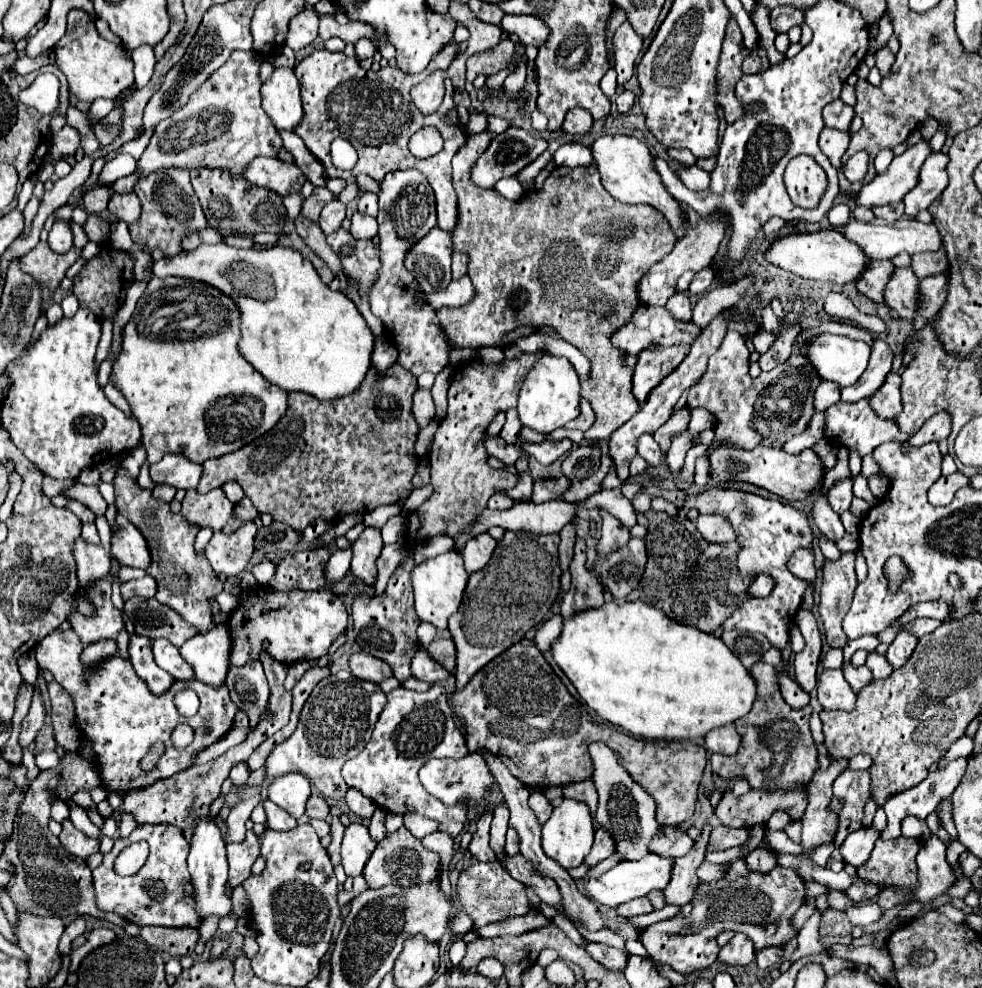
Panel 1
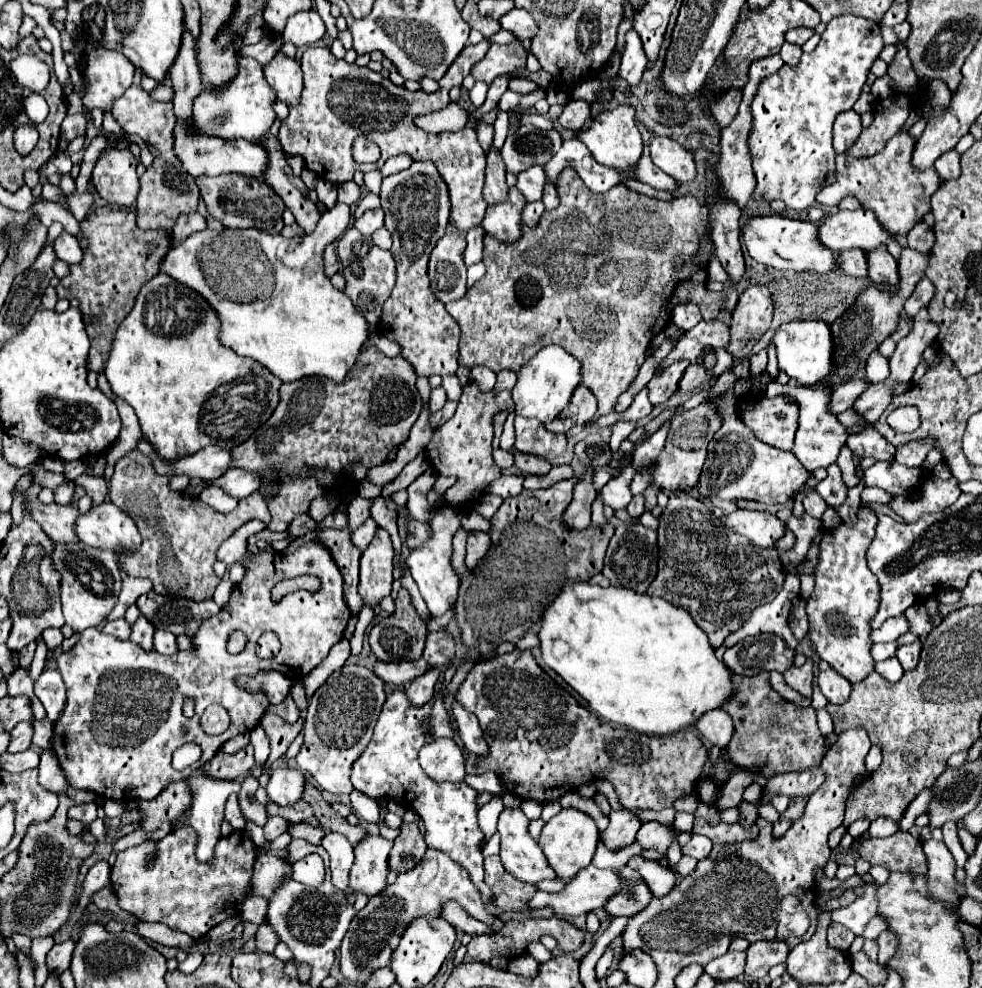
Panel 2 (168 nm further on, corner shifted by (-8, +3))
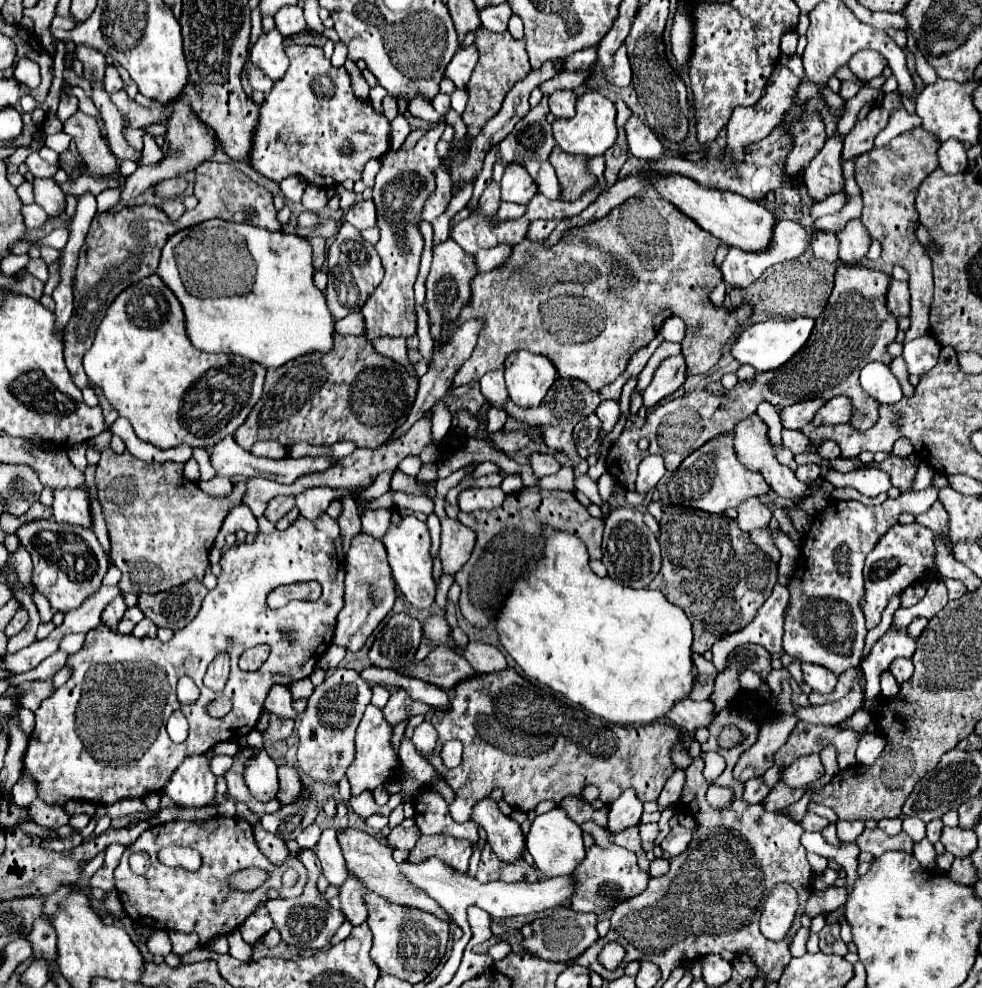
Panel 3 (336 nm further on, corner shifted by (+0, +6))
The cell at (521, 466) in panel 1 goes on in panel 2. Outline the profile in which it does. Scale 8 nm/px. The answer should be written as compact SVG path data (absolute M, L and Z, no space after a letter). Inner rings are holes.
M509 475L509 477L505 477L505 481L491 483L489 491L493 495L499 495L499 497L507 499L507 497L517 495L523 489L523 481L525 481L525 475Z

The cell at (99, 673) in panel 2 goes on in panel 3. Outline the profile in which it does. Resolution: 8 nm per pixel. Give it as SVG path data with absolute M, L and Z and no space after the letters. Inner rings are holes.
M321 512L315 520L307 520L299 516L287 530L279 532L273 530L271 534L257 532L253 544L239 542L241 546L233 546L223 552L221 558L221 574L217 578L217 586L209 590L203 600L203 606L197 618L185 626L183 630L175 632L169 642L159 642L157 638L135 638L131 634L123 636L103 624L87 632L85 646L69 656L69 666L73 668L71 678L53 692L51 698L41 702L41 708L35 710L35 730L29 736L29 746L23 756L23 772L31 776L39 786L39 798L49 806L65 806L69 800L91 802L97 806L107 806L125 798L141 798L153 792L163 790L171 774L189 754L205 754L215 744L223 740L237 740L239 736L249 734L261 712L265 698L273 684L289 686L301 678L311 676L319 658L331 644L331 636L335 630L337 614L343 606L343 576L345 576L345 554L339 534L339 524L327 512ZM315 580L321 584L323 594L317 602L307 600L293 600L285 608L271 610L267 606L267 594L277 586L297 584ZM281 628L287 628L289 640L281 634ZM243 636L243 648L241 648ZM257 644L269 644L271 654L267 664L261 666L257 672L243 672L237 666L239 656ZM231 652L231 678L227 680L221 692L213 692L203 684L203 676L207 672L209 662L221 654ZM181 676L191 676L191 680L199 686L201 696L185 706L185 718L189 722L189 736L183 744L173 744L165 724L175 710L183 706L177 700L175 686ZM217 696L227 696L233 700L233 710L225 718L211 718L207 714L207 706ZM233 724L233 726L231 726ZM233 730L233 732L231 732Z

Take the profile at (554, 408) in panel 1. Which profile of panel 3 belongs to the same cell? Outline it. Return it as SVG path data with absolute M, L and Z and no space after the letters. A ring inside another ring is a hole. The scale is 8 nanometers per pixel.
M525 350L509 354L505 360L505 384L509 398L517 406L537 406L557 378L555 366L539 354Z

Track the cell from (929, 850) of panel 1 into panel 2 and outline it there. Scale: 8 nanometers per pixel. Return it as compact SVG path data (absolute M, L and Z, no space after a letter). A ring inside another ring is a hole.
M935 839L925 841L923 849L925 849L925 857L929 861L929 869L927 869L925 877L927 877L931 897L957 907L961 903L961 895L955 889L957 865L955 865L953 855L949 853L949 849L943 841L935 841Z

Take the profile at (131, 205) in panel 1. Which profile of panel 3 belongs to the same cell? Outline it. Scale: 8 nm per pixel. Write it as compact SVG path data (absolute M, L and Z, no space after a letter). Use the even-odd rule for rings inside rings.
M77 110L73 116L65 120L65 132L75 140L83 166L91 174L111 176L117 170L117 158L111 154L107 142L99 134L97 120L93 116Z

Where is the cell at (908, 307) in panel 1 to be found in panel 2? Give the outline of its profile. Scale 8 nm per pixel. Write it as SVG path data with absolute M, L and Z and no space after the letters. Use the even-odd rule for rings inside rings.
M879 247L877 251L867 253L867 259L869 259L869 279L877 287L895 293L897 291L897 259L885 247Z

